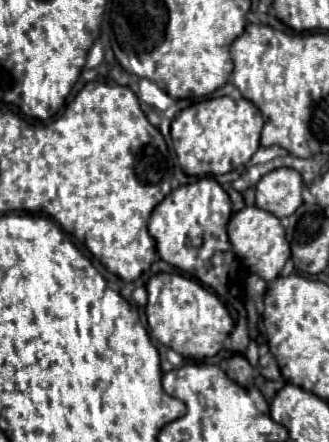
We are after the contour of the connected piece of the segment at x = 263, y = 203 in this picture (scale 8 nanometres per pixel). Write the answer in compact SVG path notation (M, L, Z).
M274 169L256 185L256 205L276 217L288 217L302 205L302 177L294 169Z

